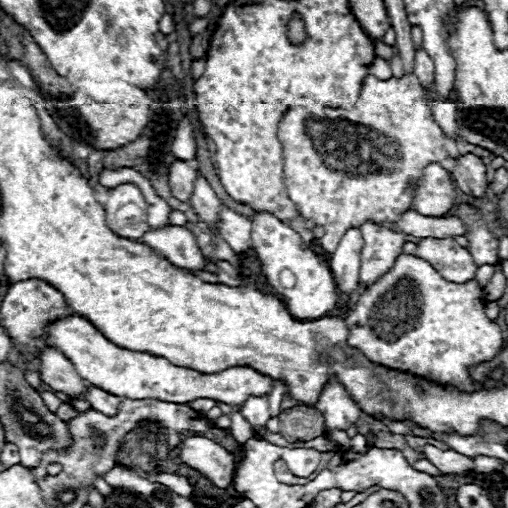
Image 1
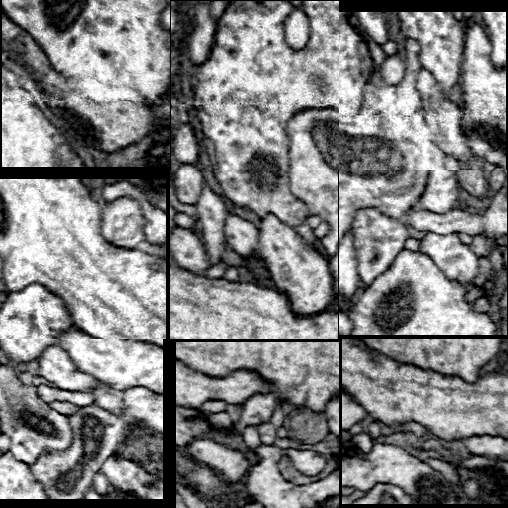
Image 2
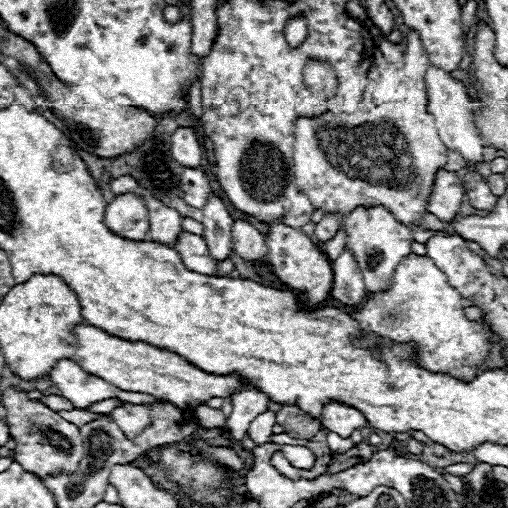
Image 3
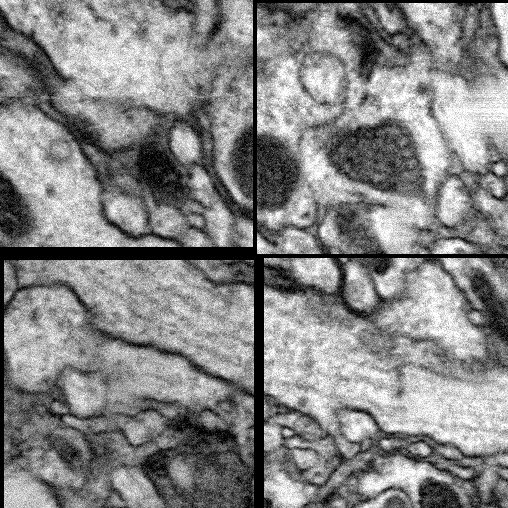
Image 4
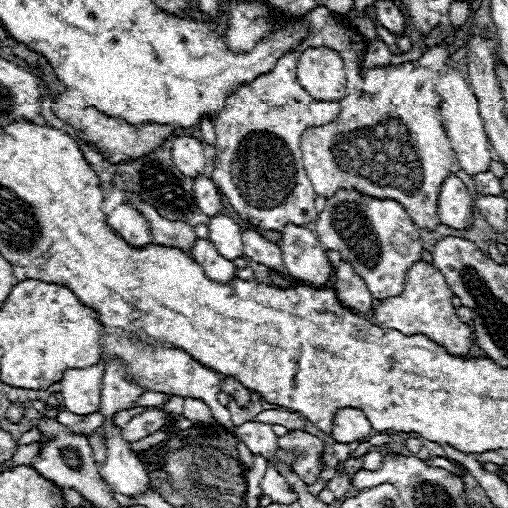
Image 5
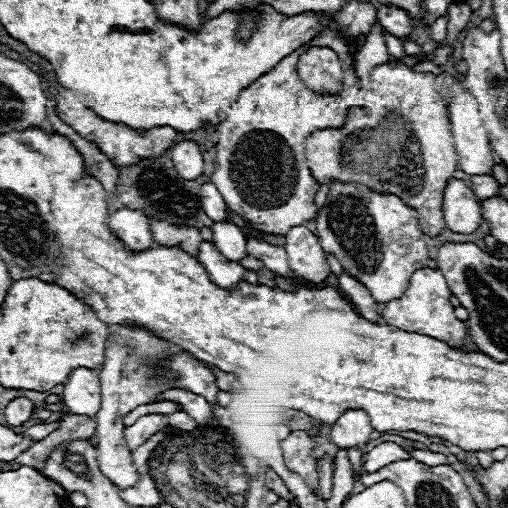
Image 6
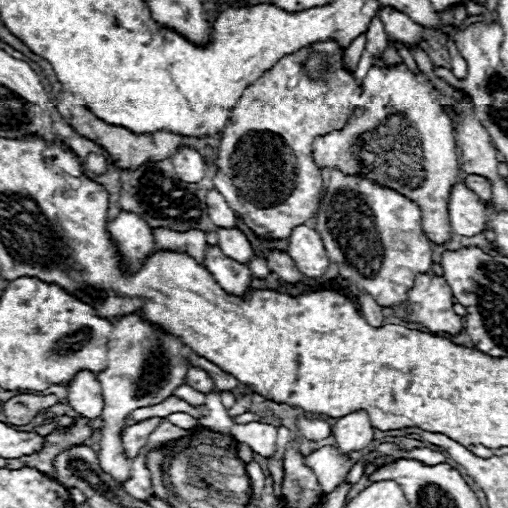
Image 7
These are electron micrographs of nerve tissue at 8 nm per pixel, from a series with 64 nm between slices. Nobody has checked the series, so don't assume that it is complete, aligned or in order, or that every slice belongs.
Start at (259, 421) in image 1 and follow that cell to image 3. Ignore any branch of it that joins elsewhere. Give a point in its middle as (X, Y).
(249, 404)

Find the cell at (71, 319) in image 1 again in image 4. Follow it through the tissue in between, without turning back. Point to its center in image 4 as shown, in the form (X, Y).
(144, 372)

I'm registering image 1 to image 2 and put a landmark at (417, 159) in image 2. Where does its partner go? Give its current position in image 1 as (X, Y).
(419, 148)

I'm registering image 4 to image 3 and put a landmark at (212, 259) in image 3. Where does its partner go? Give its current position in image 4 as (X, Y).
(215, 264)

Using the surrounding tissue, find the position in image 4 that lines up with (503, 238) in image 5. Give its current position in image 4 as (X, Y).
(505, 240)

